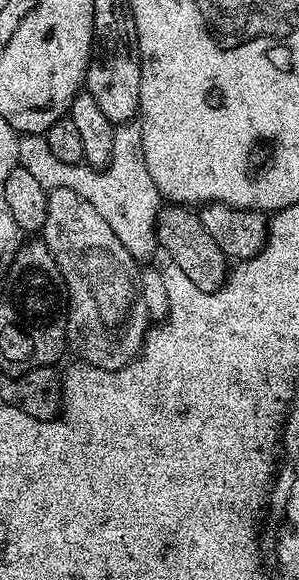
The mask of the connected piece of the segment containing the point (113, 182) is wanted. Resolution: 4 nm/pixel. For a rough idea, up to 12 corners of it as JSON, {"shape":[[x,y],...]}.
{"shape":[[139,123],[116,127],[102,170],[49,163],[19,136],[18,167],[81,194],[120,238],[154,237],[161,197]]}

